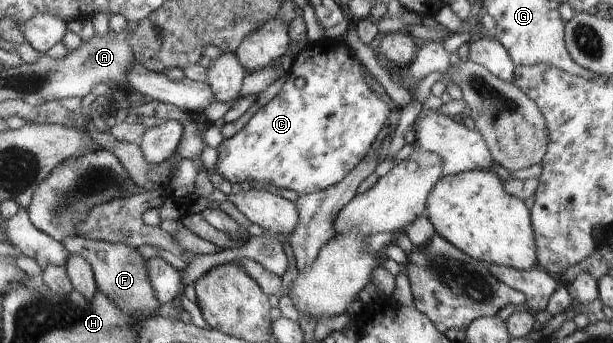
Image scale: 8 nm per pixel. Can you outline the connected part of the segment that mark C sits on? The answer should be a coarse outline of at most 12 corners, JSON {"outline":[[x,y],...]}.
{"outline":[[339,38],[218,146],[217,172],[313,194],[369,151],[392,105]]}

